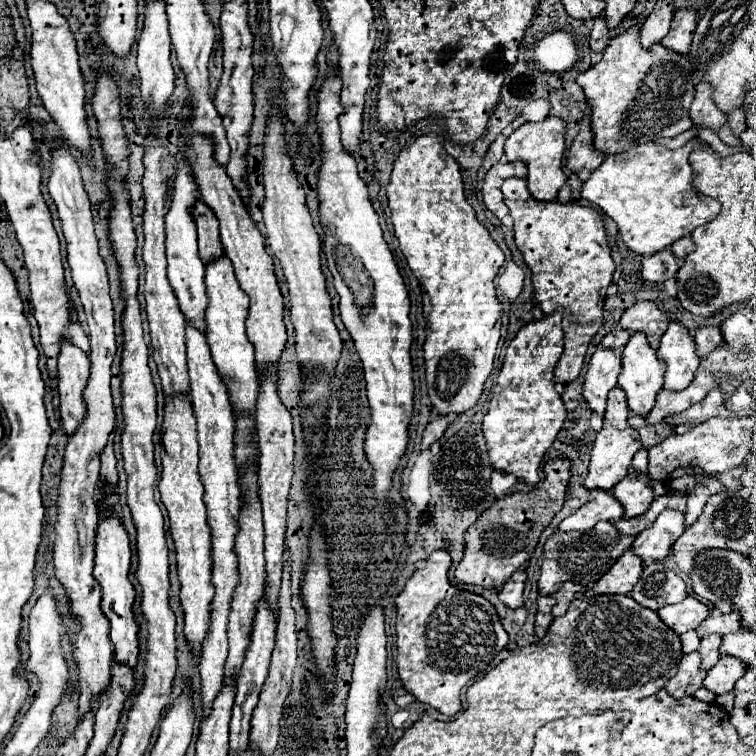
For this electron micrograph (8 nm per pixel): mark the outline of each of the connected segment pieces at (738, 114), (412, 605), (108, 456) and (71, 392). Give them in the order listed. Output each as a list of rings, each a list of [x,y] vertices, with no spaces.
[[[737,108],[737,110],[731,112],[727,118],[729,118],[729,128],[731,128],[731,132],[733,132],[735,136],[741,136],[741,132],[745,130],[745,112],[743,112],[743,108]]]
[[[447,550],[433,552],[421,570],[417,570],[405,584],[403,592],[397,596],[397,672],[403,682],[403,688],[415,696],[417,702],[429,704],[445,716],[453,716],[461,710],[461,690],[473,680],[479,672],[487,668],[487,664],[507,646],[509,636],[503,630],[499,616],[489,600],[479,594],[457,590],[447,584],[447,570],[451,564],[451,556]]]
[[[109,436],[109,444],[103,450],[101,456],[101,482],[109,482],[117,486],[117,468],[115,468],[115,456],[113,456],[113,436]]]
[[[67,338],[61,342],[61,352],[57,360],[59,360],[61,420],[65,432],[73,434],[87,414],[87,406],[83,402],[81,392],[89,380],[91,362],[89,356],[77,346],[73,346]]]

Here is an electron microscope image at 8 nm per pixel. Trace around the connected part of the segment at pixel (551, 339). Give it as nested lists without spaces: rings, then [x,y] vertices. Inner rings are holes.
[[[561,312],[523,326],[507,348],[501,372],[493,388],[489,410],[483,418],[483,436],[491,466],[495,470],[513,474],[527,484],[539,482],[539,464],[543,454],[551,448],[567,418],[563,400],[553,388],[553,370],[561,358],[561,352]]]

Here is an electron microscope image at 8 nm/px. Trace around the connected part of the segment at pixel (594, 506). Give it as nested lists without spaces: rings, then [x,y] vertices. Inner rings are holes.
[[[597,492],[597,498],[593,498],[591,502],[583,504],[575,514],[567,516],[561,524],[559,530],[563,532],[573,532],[573,530],[587,530],[593,528],[599,520],[619,520],[623,516],[623,508],[621,504],[615,500],[615,496],[611,492]]]

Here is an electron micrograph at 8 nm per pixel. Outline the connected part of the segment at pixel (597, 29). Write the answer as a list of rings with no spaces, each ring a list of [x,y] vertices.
[[[599,16],[595,18],[595,26],[591,30],[591,38],[589,38],[589,46],[593,52],[603,52],[611,42],[611,34],[607,30],[607,24],[605,24],[605,18]]]

